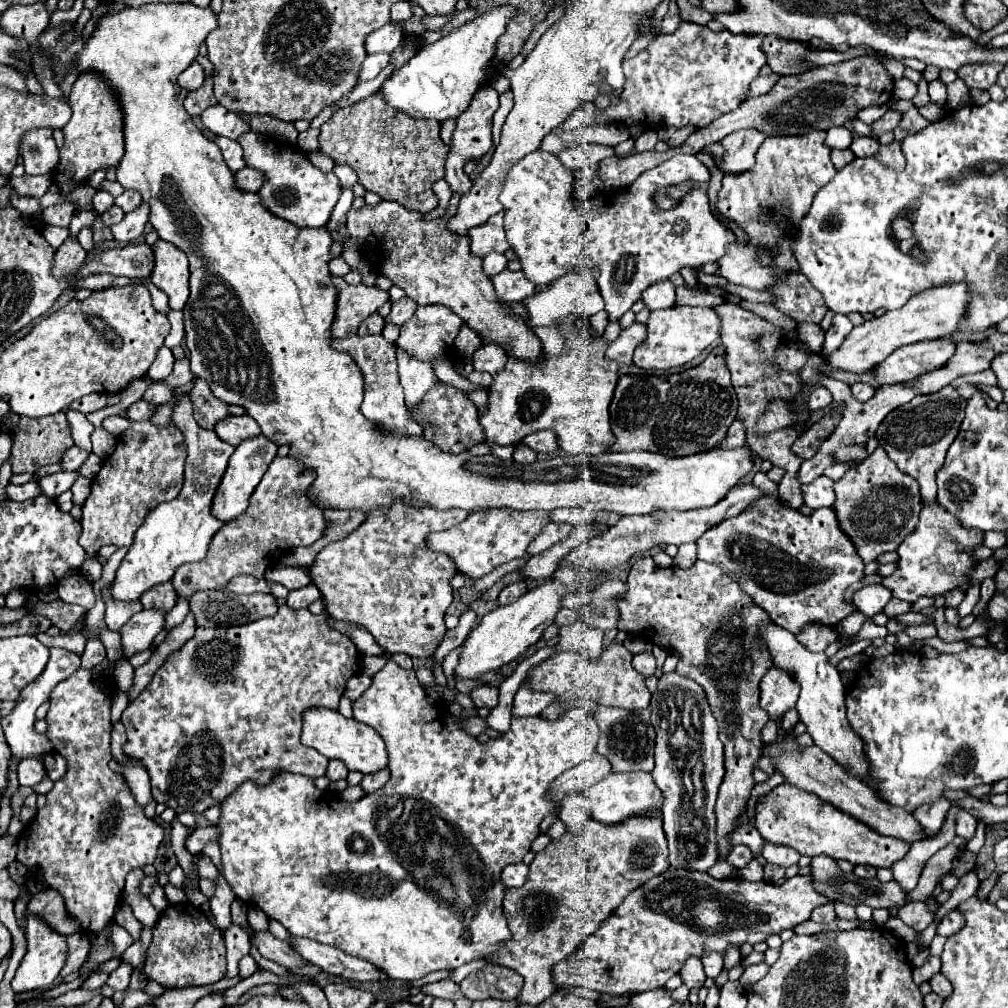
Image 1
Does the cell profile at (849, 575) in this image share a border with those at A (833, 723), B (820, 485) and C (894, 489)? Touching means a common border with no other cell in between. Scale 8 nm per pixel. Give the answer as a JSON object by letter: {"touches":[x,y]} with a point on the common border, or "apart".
{"A":{"touches":[782,626]},"B":{"touches":[823,507]},"C":{"touches":[848,536]}}

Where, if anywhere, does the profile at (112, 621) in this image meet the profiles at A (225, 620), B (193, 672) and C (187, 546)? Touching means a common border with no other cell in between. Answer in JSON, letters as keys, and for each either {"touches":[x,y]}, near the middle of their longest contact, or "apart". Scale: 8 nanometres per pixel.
{"A":"apart","B":"apart","C":{"touches":[120,599]}}

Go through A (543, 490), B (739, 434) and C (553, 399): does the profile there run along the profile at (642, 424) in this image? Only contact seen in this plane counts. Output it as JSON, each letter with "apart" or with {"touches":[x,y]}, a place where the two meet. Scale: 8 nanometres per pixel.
{"A":{"touches":[663,453]},"B":{"touches":[727,431]},"C":{"touches":[609,415]}}

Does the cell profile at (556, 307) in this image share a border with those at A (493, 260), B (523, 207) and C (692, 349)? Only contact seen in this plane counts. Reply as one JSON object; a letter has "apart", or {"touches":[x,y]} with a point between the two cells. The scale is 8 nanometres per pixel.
{"A":"apart","B":{"touches":[580,270]},"C":"apart"}

